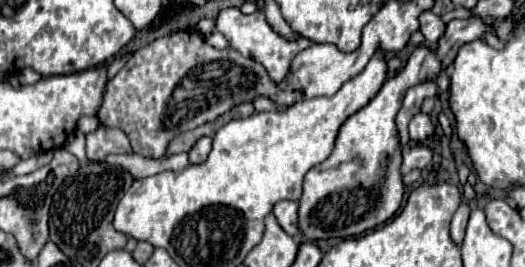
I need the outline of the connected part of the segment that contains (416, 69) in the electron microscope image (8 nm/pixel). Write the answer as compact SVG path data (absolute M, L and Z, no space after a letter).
M470 18L470 20L452 20L444 32L444 36L438 42L438 50L428 50L426 46L418 46L410 58L408 64L404 66L402 72L398 72L396 78L388 78L384 82L384 86L380 88L380 92L364 106L360 108L356 114L352 114L344 126L340 126L336 142L334 142L334 150L328 156L328 160L324 160L320 166L314 166L312 170L308 170L308 174L304 176L304 194L298 202L298 228L304 240L316 242L316 240L330 240L330 238L350 238L350 236L358 236L364 234L366 230L372 230L374 226L384 224L386 220L390 220L396 210L400 208L402 196L404 196L404 184L402 184L402 146L400 146L400 138L398 138L398 130L396 130L396 114L402 106L404 94L410 86L424 82L424 80L436 80L440 68L446 68L448 64L454 62L460 46L482 38L482 34L492 28L488 28L480 18Z

